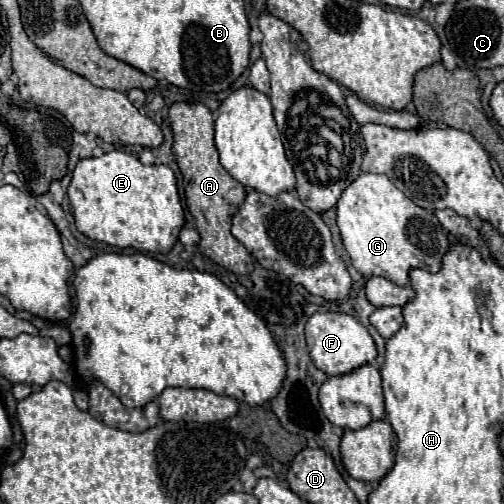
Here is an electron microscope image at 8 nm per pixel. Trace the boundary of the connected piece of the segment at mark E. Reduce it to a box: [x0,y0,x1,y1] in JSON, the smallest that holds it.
[67,150,185,254]

